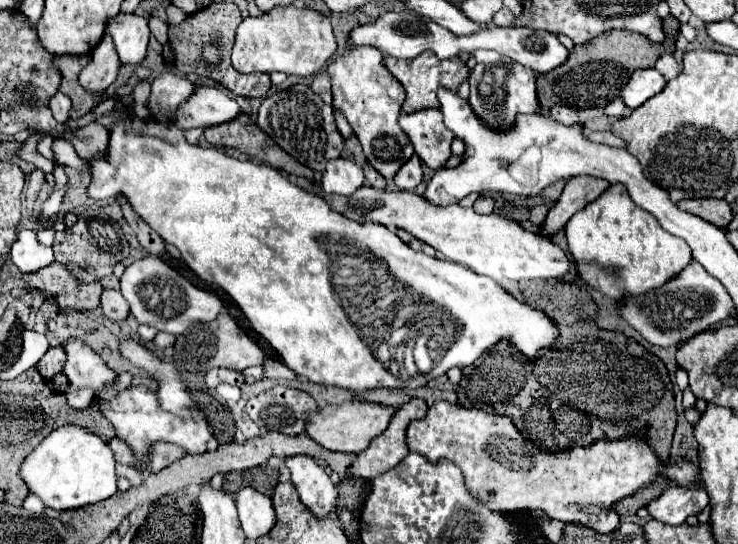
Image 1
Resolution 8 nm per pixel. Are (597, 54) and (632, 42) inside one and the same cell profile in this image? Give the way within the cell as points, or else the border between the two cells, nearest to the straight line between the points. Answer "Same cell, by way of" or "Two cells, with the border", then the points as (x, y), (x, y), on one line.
Same cell, by way of (614, 51)

